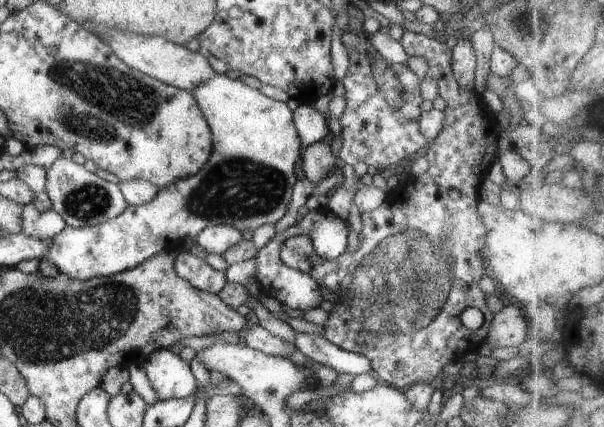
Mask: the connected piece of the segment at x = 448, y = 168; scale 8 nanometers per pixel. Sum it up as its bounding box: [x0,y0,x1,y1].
[281,31,503,387]

